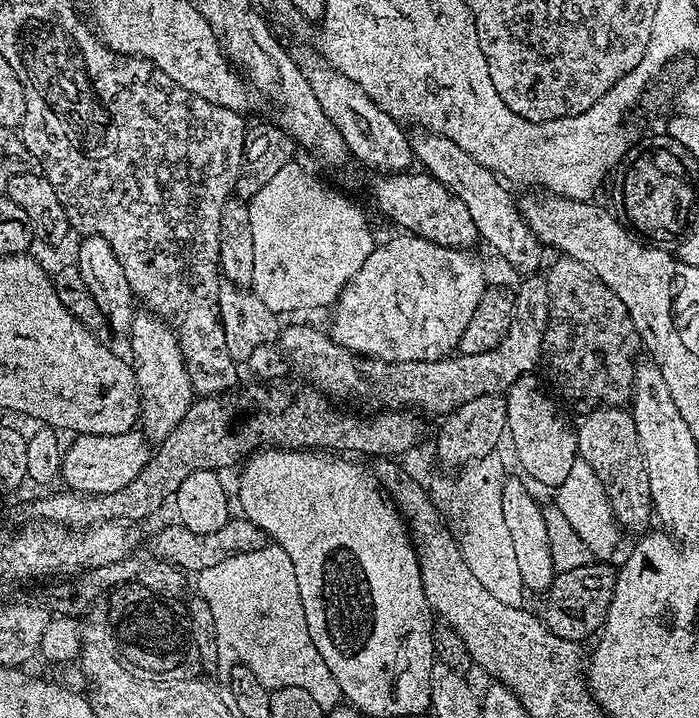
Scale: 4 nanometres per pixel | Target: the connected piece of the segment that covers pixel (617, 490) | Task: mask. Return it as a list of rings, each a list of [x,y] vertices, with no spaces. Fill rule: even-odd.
[[[597,407],[589,411],[584,425],[578,428],[578,452],[591,464],[608,490],[612,512],[621,529],[647,529],[652,518],[654,505],[648,481],[648,465],[644,463],[644,452],[640,448],[638,430],[634,426],[631,411],[623,407]]]

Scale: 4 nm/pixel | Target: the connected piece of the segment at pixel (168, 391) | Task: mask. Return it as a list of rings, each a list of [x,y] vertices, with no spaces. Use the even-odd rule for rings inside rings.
[[[144,310],[131,321],[132,344],[136,347],[138,365],[138,384],[146,395],[152,399],[156,412],[168,423],[174,426],[190,410],[194,403],[194,387],[192,372],[188,361],[184,358],[184,350],[180,345],[180,337],[175,328],[165,317],[152,310]]]

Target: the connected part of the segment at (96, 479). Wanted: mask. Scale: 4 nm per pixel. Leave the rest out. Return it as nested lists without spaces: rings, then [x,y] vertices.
[[[139,431],[123,432],[113,436],[103,436],[102,434],[86,434],[85,436],[77,435],[76,440],[66,448],[66,463],[62,469],[62,480],[71,491],[91,494],[94,492],[117,492],[122,490],[135,480],[137,476],[143,473],[144,469],[150,463],[150,451],[148,444],[138,434]]]

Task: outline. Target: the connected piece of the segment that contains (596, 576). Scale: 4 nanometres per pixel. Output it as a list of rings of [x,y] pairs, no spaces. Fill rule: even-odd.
[[[593,562],[575,570],[559,572],[553,577],[548,590],[548,602],[542,619],[549,630],[563,640],[581,643],[590,633],[603,627],[608,617],[609,606],[615,601],[616,580],[606,562]]]

